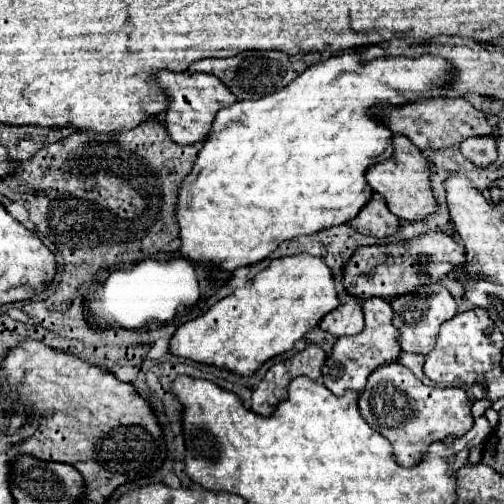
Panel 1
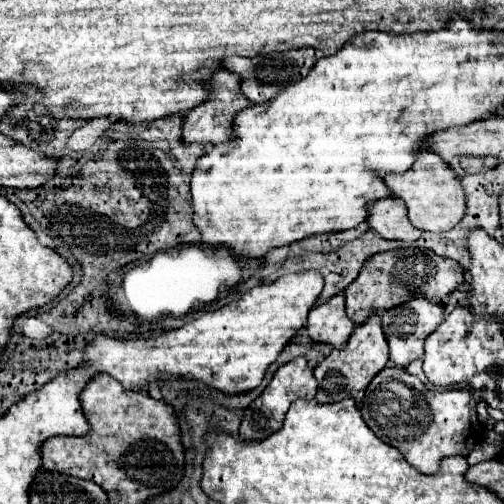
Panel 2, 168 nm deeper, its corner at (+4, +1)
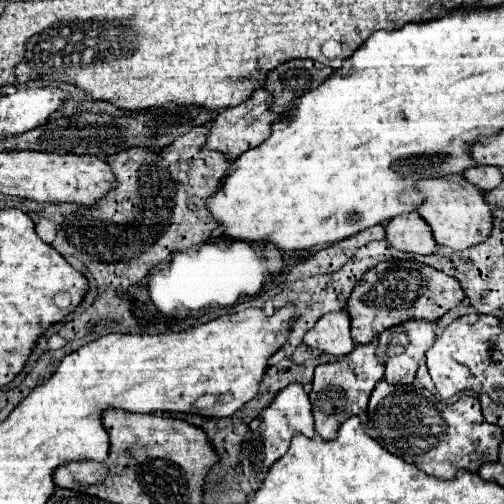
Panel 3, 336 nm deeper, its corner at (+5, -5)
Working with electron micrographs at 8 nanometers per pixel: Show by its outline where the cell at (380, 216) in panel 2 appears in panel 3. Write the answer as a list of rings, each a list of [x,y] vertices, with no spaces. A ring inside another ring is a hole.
[[[400,214],[384,224],[386,240],[392,248],[414,252],[414,254],[434,254],[438,244],[430,236],[430,226],[416,214]]]

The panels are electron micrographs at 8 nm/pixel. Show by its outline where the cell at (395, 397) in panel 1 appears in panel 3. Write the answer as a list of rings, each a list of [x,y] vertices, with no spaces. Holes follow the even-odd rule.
[[[380,380],[370,396],[366,432],[390,454],[396,454],[396,456],[404,458],[406,462],[414,464],[416,468],[420,468],[422,472],[426,472],[428,476],[442,478],[442,480],[454,478],[460,468],[476,472],[482,464],[496,462],[498,460],[498,444],[502,442],[502,430],[494,424],[488,424],[482,418],[478,398],[462,396],[452,404],[442,404],[434,398],[434,394],[430,394],[424,388],[416,388],[414,384],[394,386],[394,384],[388,384],[386,380]]]

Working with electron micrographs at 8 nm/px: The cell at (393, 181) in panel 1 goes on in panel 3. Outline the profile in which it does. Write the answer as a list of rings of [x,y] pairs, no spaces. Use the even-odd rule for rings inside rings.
[[[462,174],[418,180],[414,188],[424,196],[424,202],[416,206],[416,212],[432,228],[432,236],[438,244],[450,246],[454,250],[464,250],[482,242],[490,234],[492,228],[490,208],[486,208],[482,192],[474,188],[474,184],[464,180]]]

